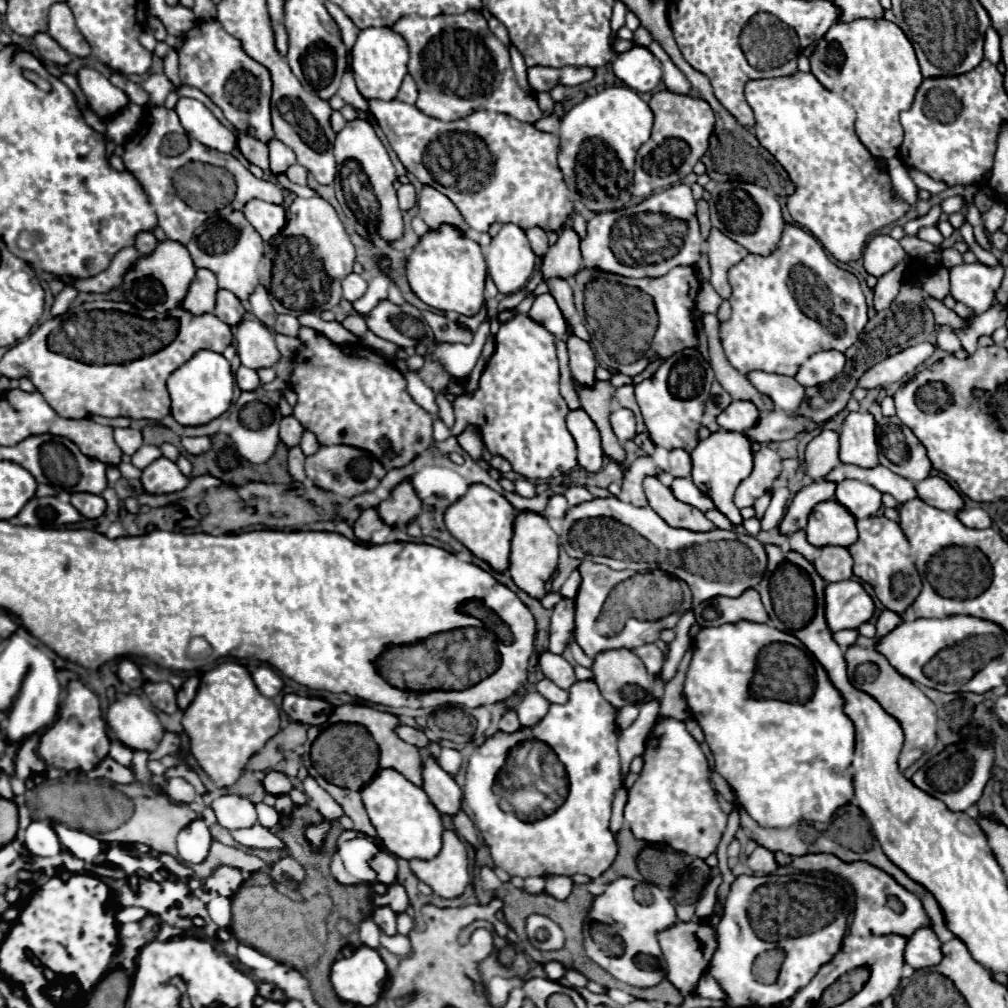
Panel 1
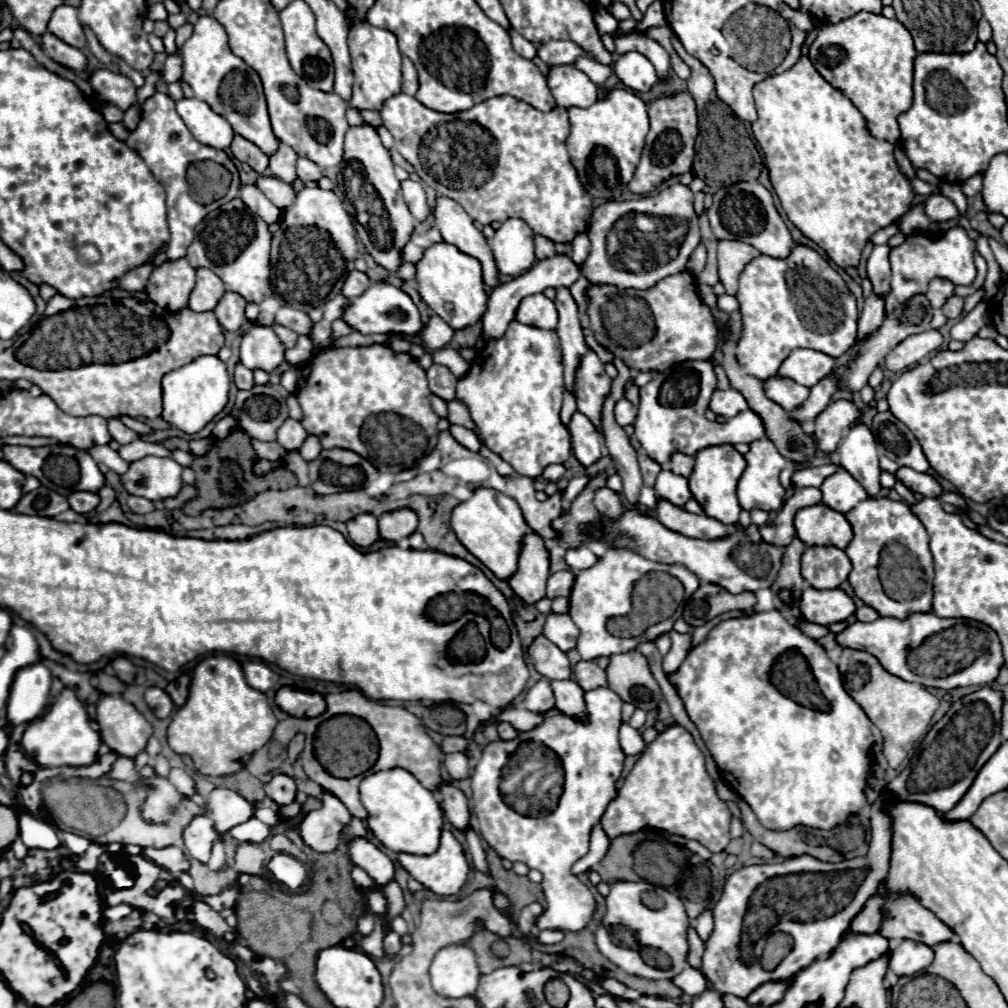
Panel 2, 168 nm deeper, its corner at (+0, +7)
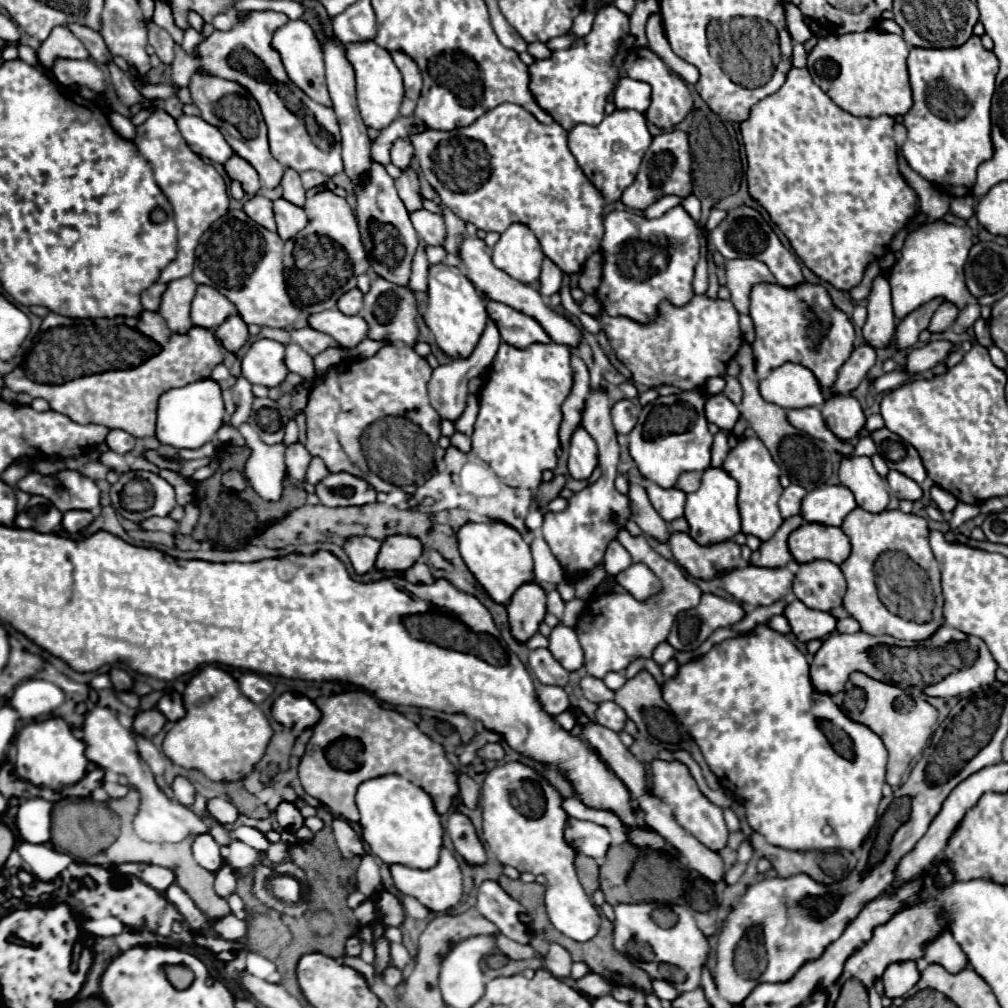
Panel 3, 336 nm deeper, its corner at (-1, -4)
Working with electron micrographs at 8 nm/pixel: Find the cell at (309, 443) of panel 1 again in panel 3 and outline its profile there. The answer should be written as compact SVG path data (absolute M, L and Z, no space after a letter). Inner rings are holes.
M314 457L312 463L310 463L310 467L308 467L308 483L312 483L312 485L320 483L320 479L324 479L328 473L330 473L330 471L328 471L328 467L324 465L324 461L322 461L320 457Z

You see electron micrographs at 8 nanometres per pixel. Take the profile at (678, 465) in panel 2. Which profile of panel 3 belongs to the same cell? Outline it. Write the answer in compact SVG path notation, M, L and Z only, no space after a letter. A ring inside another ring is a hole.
M682 473L678 477L676 487L680 491L684 491L684 493L692 493L692 491L696 491L700 487L700 479L702 479L702 473Z

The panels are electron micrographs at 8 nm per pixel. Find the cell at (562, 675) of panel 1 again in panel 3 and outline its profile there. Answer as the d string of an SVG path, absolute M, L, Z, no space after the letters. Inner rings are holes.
M536 649L530 653L530 667L544 685L564 687L568 683L568 671L552 657L548 649Z

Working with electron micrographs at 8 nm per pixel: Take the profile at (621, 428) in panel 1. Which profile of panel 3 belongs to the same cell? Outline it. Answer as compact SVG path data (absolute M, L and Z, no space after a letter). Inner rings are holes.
M620 399L618 403L612 405L612 423L618 433L626 435L636 425L636 415L632 411L634 411L634 403L630 399Z

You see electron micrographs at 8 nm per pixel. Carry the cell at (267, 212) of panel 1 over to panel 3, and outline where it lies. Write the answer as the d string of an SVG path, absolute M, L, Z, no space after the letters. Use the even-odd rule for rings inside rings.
M254 195L250 199L246 199L244 203L244 213L256 221L258 225L276 231L276 223L274 223L274 213L272 213L272 201L268 197L262 195Z

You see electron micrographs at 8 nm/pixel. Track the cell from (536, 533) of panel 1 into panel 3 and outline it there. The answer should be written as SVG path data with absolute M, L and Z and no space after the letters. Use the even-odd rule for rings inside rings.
M524 583L506 605L510 635L518 643L526 643L546 615L546 593L538 583Z

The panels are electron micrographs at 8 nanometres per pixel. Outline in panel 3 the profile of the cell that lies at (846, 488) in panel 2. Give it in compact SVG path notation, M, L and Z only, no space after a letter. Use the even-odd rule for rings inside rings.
M824 485L810 491L800 503L800 515L808 523L842 525L844 517L856 509L852 491L844 485Z

